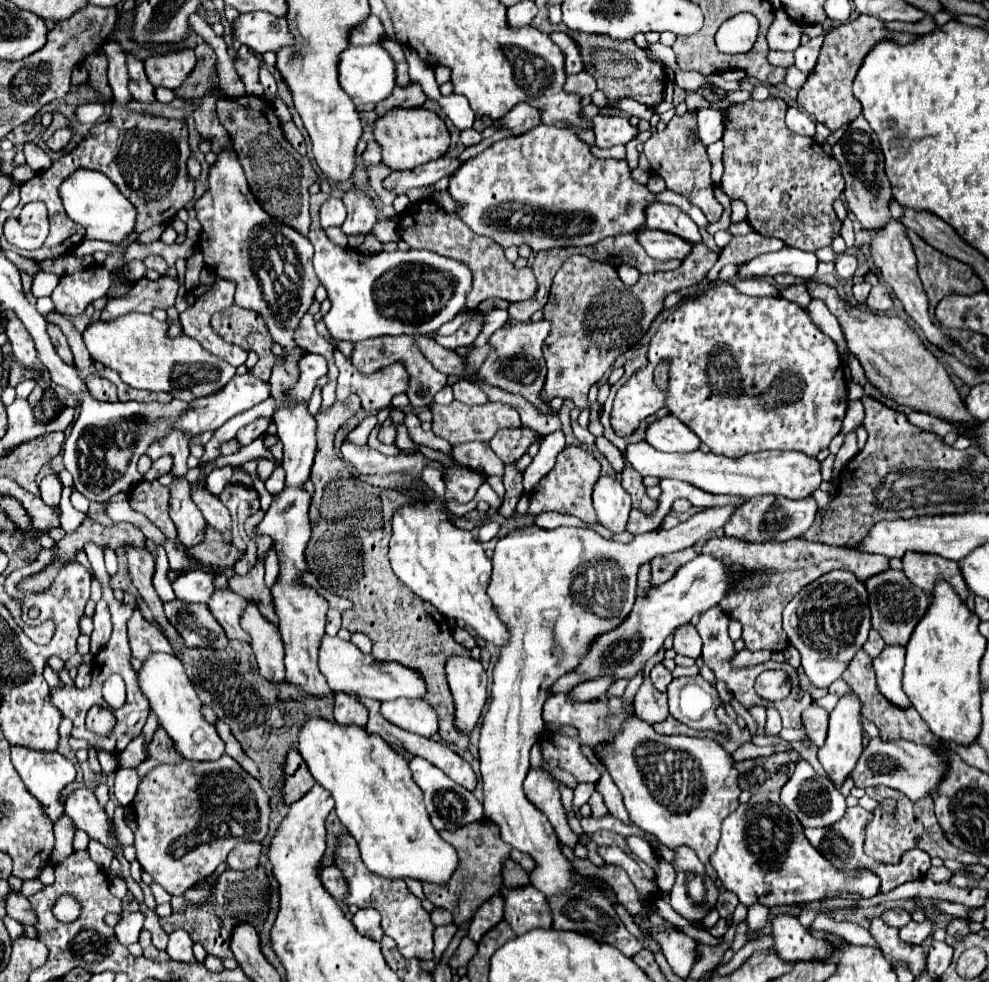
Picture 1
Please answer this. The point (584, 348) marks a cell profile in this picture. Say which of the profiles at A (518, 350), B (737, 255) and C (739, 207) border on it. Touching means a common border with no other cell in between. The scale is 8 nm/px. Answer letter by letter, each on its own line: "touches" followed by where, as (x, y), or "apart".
A: touches (544, 361)
B: touches (713, 265)
C: apart

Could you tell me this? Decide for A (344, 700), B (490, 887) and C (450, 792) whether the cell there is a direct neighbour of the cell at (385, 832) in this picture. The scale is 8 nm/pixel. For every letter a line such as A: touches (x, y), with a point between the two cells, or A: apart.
A: touches (348, 724)
B: touches (456, 865)
C: touches (422, 797)

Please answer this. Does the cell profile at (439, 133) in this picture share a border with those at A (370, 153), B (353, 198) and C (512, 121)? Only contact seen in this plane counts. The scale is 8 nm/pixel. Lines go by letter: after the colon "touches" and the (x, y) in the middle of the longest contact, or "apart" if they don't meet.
A: touches (380, 149)
B: apart
C: apart

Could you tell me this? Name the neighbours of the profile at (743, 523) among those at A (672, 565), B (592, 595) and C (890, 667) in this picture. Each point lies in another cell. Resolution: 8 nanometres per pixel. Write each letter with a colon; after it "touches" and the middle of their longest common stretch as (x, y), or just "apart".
A: apart
B: touches (730, 516)
C: apart

